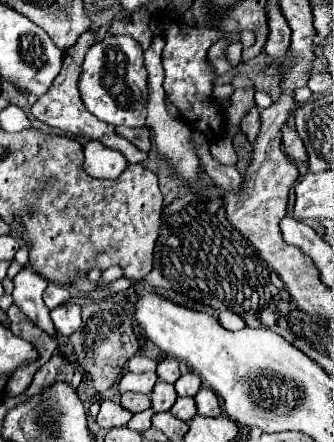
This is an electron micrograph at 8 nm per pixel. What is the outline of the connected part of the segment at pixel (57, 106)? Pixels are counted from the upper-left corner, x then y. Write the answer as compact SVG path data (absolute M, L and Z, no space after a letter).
M85 31L83 35L79 35L77 43L75 43L73 47L69 47L69 49L65 51L65 55L63 55L63 69L61 69L61 73L57 75L55 85L53 85L43 97L39 97L39 99L35 101L35 105L31 105L31 113L33 113L39 121L43 121L45 125L57 127L57 129L67 131L67 133L71 133L71 135L75 135L75 137L99 135L99 141L101 141L105 147L111 147L111 149L115 149L115 151L121 151L121 153L125 155L127 163L129 163L129 165L135 165L135 163L142 162L143 159L147 157L147 153L139 151L133 143L129 143L127 139L119 137L119 135L115 133L115 127L111 127L109 123L103 123L103 121L95 119L95 115L91 115L91 113L83 107L83 103L81 103L79 89L77 89L79 67L81 67L81 61L83 61L83 55L85 55L87 47L93 45L93 43L95 43L95 35L93 35L91 31Z

